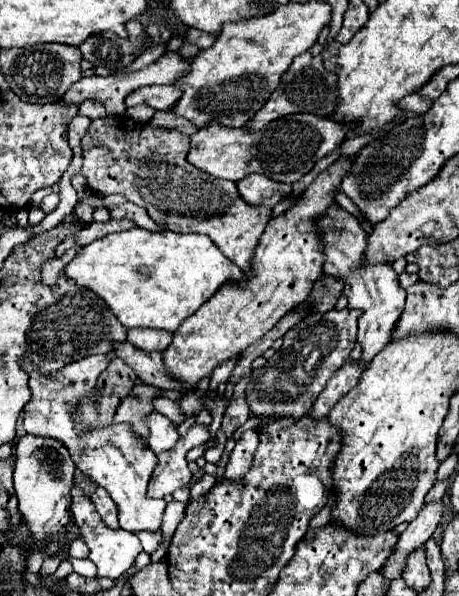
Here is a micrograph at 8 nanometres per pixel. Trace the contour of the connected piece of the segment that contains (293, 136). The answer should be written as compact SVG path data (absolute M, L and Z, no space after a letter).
M296 113L288 115L286 119L276 119L256 133L246 127L226 127L220 123L212 123L192 135L188 161L194 167L220 179L240 181L252 173L260 173L272 181L294 183L302 175L306 175L318 159L332 153L350 131L352 125L320 119L308 113Z

